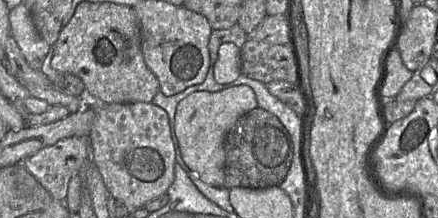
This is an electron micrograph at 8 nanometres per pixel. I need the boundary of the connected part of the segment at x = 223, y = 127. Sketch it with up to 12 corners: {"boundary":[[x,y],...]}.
{"boundary":[[246,85],[197,91],[175,113],[183,161],[224,187],[224,142],[258,107]]}

